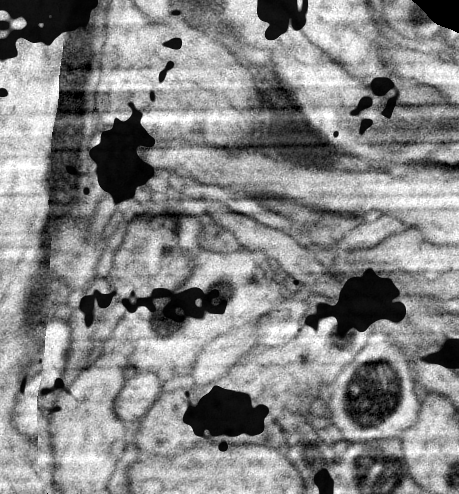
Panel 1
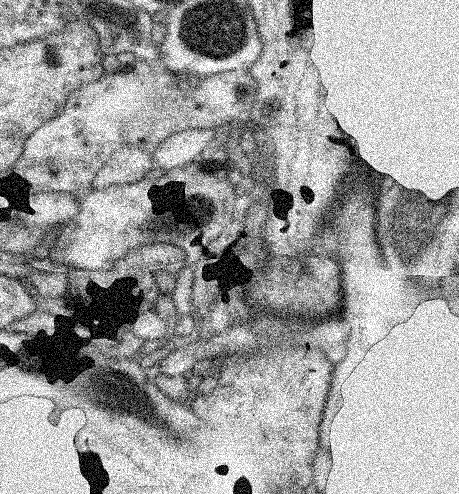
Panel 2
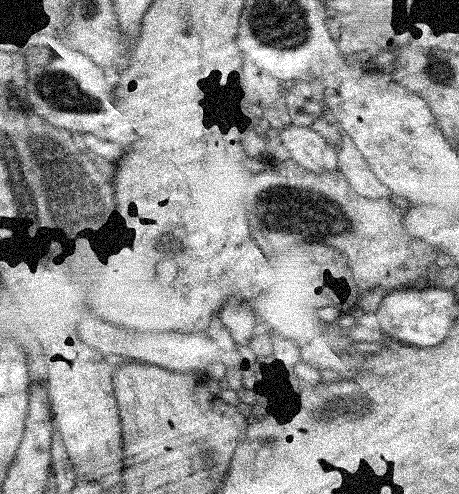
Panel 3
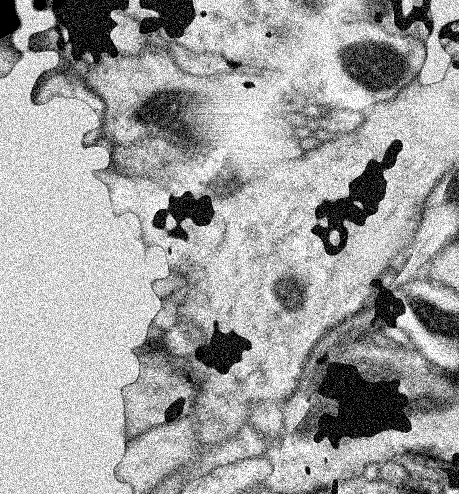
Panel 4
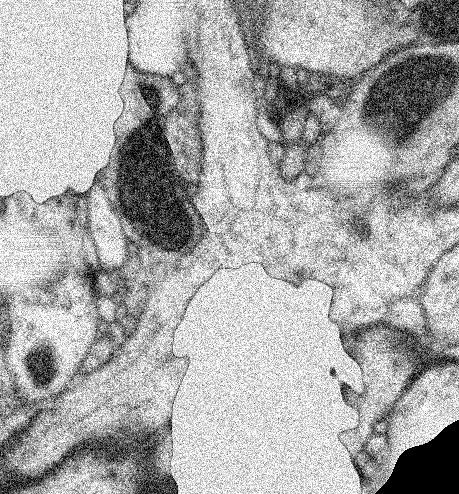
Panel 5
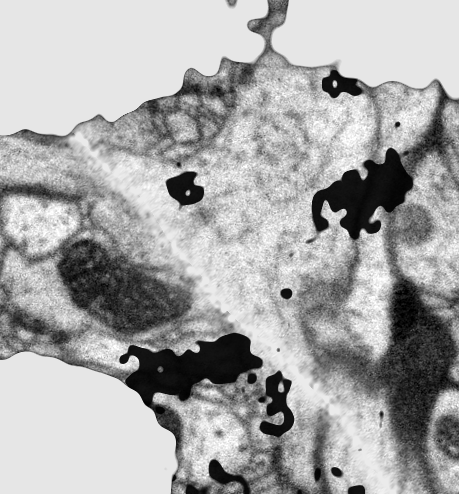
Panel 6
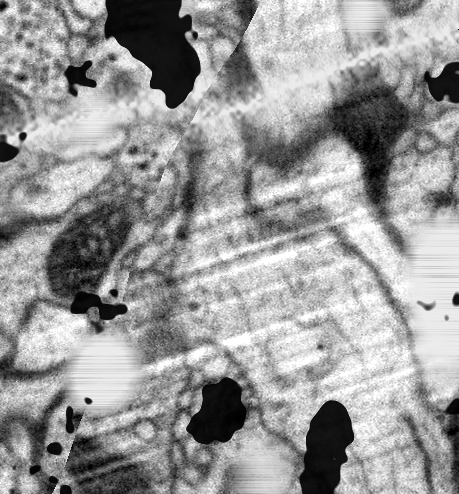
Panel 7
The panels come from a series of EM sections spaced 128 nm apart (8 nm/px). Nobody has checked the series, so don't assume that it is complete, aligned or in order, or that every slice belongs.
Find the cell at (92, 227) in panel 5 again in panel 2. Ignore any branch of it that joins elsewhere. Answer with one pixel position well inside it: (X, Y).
(180, 148)

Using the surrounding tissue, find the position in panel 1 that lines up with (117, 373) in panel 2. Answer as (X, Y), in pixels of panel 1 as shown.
(73, 207)

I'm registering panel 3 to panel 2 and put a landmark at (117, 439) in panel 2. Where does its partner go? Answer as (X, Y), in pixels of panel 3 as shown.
(311, 461)

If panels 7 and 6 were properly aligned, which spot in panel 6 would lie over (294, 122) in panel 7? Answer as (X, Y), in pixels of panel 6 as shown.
(344, 348)

